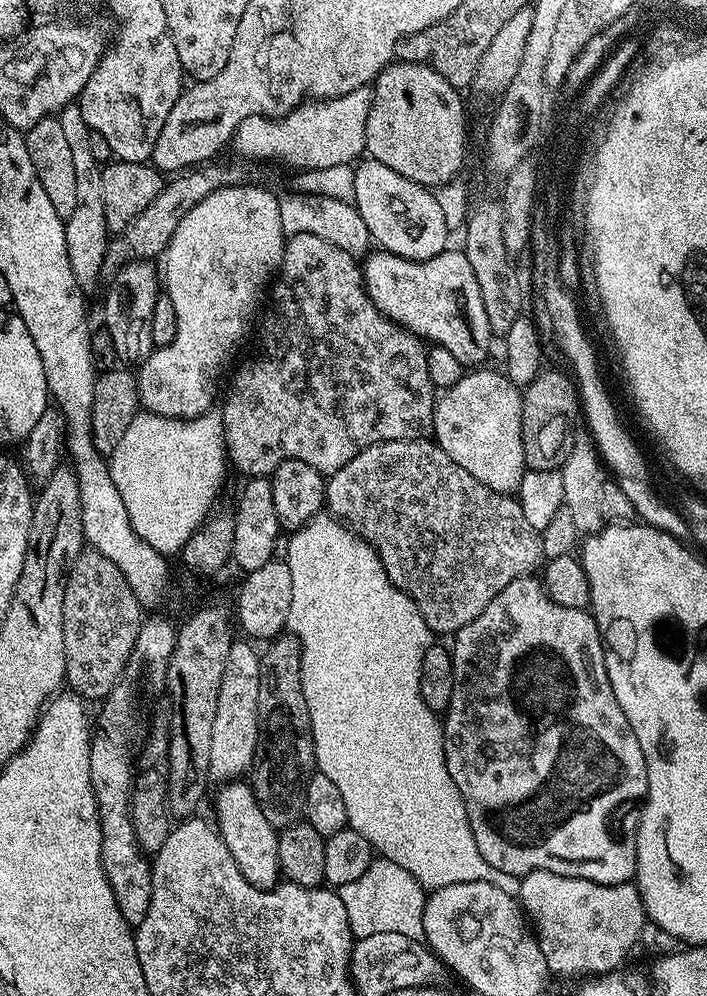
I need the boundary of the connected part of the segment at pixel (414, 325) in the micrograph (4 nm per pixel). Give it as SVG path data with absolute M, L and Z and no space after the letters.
M445 249L426 261L408 260L393 252L376 250L363 261L368 296L385 317L411 330L420 339L445 346L466 368L481 365L494 340L482 294L466 253Z

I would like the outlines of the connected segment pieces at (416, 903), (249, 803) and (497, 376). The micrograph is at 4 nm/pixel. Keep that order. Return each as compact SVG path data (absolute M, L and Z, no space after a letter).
M383 858L373 859L372 865L355 882L346 882L338 889L353 937L370 934L402 934L402 938L424 940L424 901L426 889L402 866Z
M228 782L216 796L216 820L226 850L230 850L230 858L234 858L238 870L242 870L242 878L255 888L274 888L281 879L278 862L278 829L266 822L266 814L258 806L256 796L251 787L244 782Z
M484 369L465 373L458 383L439 395L432 427L434 440L462 470L474 474L482 486L516 494L526 471L522 446L523 395L505 373Z

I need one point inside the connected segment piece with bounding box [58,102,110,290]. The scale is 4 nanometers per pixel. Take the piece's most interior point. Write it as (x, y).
(87, 235)

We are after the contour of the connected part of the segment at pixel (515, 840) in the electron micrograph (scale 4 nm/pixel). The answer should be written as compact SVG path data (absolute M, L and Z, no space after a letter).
M535 575L523 576L514 578L514 582L510 582L510 586L506 586L506 590L502 590L478 618L474 618L474 622L455 633L453 640L456 641L450 644L450 651L454 662L454 694L448 711L442 716L444 757L446 770L450 770L450 778L462 794L474 842L482 858L486 858L494 870L506 870L506 874L521 878L534 870L546 870L599 884L629 883L636 875L640 803L648 795L648 763L642 754L642 746L638 746L638 738L634 738L634 730L630 730L630 722L626 722L626 714L622 714L622 706L618 706L618 698L614 698L614 686L610 686L604 661L604 643L591 611L558 606L558 602L548 597L543 583Z

